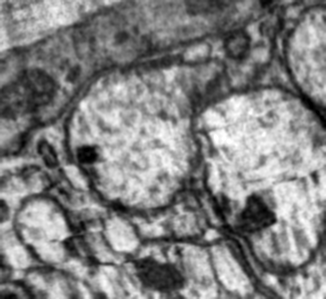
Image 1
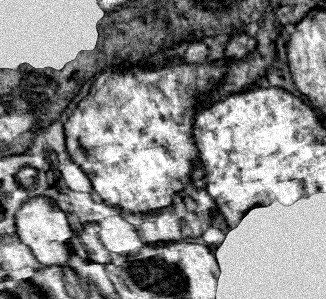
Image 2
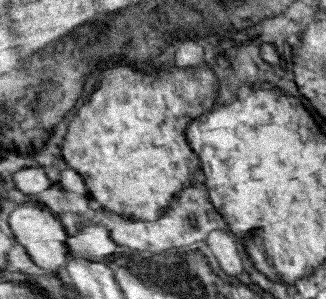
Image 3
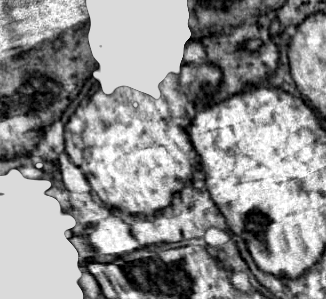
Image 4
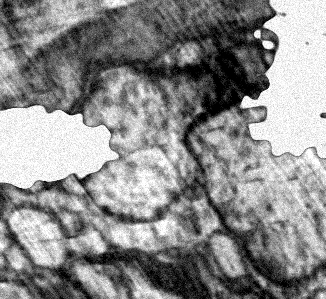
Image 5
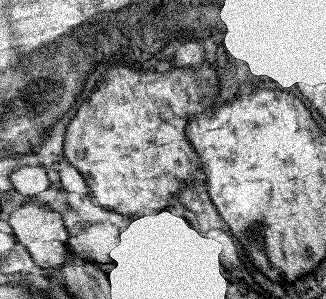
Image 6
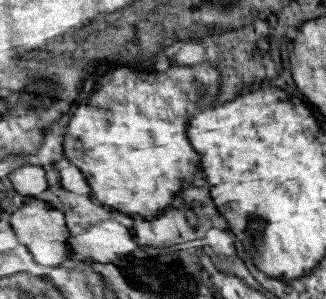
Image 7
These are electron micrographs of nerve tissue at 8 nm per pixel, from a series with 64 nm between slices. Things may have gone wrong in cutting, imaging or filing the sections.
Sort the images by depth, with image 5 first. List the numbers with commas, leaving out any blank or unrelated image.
5, 3, 6, 7, 4, 2, 1

